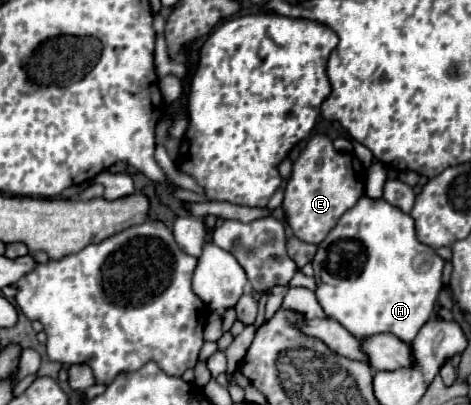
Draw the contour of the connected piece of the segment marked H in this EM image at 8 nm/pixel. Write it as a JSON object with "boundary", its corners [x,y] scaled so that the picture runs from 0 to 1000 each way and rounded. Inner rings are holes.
{"boundary":[[[769,484],[756,509],[718,543],[692,593],[675,602],[662,652],[675,696],[671,736],[679,756],[701,785],[718,790],[756,835],[790,835],[798,825],[824,820],[870,849],[892,810],[917,785],[930,721],[938,716],[943,642],[913,607],[887,598],[875,533],[828,509],[811,489],[786,494]]]}

